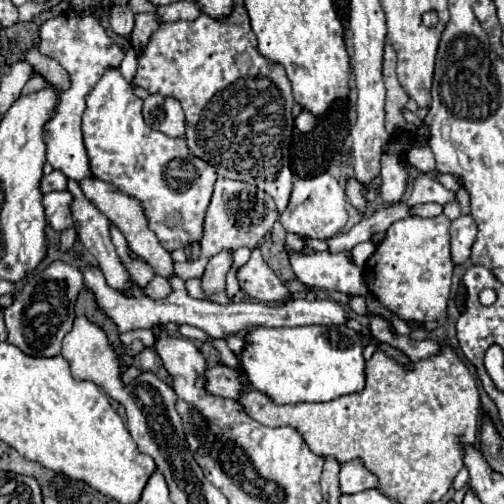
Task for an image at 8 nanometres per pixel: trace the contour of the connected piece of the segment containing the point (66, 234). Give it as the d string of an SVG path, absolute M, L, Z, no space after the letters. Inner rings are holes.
M74 228L64 230L62 236L60 236L60 250L62 250L62 252L70 252L74 240L76 240L76 230L74 230Z

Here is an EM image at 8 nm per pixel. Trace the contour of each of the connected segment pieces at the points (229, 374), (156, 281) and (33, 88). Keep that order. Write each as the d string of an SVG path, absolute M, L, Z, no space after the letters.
M214 366L206 370L206 392L222 398L238 398L238 392L242 392L242 380L244 372L234 372L228 366Z
M154 276L152 282L144 288L144 292L150 296L150 298L158 298L158 296L168 296L172 292L172 286L166 278L162 276Z
M34 72L34 74L32 74L32 78L24 84L24 88L22 88L22 92L20 92L20 94L34 94L34 92L44 90L46 86L50 86L50 82L48 82L48 80L44 80L44 76L42 76L42 74Z

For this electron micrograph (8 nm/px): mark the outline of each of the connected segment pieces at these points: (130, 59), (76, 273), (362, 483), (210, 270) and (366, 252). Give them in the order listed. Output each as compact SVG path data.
M130 48L128 52L126 52L126 58L122 60L122 64L120 64L120 74L132 84L132 78L134 78L134 74L136 74L136 64L138 64L138 60L136 60L136 52L134 52L134 48Z
M52 262L44 272L28 278L24 288L16 294L10 308L6 308L8 342L18 346L28 356L58 356L62 338L70 332L74 322L74 302L84 288L82 272L64 262Z
M362 460L344 462L340 468L340 490L342 492L362 492L364 488L376 488L378 478L362 464Z
M220 252L208 260L208 266L202 274L202 290L204 296L216 304L228 304L230 298L226 296L226 274L232 266L232 254Z
M368 240L368 242L362 242L362 244L356 244L354 248L352 248L352 256L354 256L354 262L362 268L364 266L364 262L372 256L372 252L376 250L376 246Z

